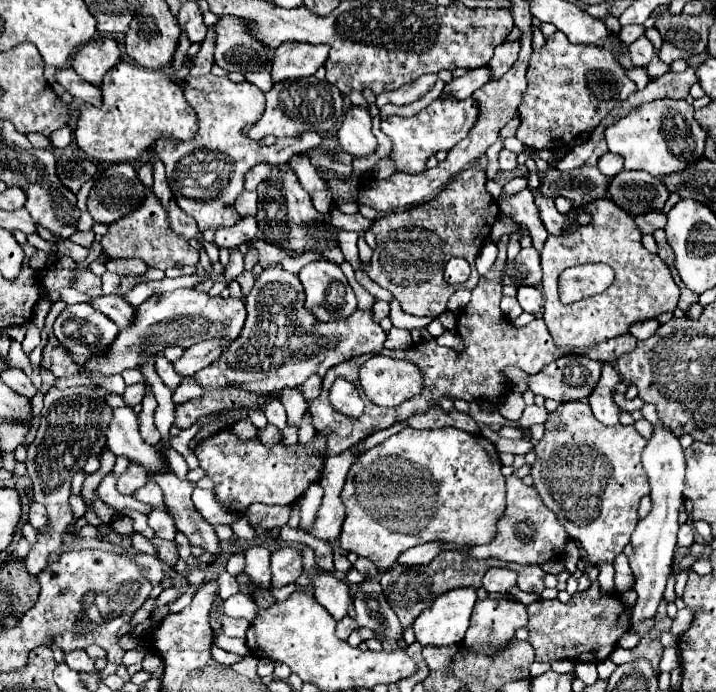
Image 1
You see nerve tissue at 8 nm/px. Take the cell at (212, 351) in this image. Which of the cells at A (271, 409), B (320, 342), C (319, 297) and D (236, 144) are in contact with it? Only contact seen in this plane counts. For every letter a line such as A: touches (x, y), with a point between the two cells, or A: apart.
A: apart
B: touches (212, 362)
C: apart
D: apart

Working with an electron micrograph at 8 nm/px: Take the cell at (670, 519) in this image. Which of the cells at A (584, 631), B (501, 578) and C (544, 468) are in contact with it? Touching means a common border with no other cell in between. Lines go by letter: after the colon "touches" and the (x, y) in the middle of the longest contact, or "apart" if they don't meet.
A: touches (630, 617)
B: apart
C: touches (644, 470)

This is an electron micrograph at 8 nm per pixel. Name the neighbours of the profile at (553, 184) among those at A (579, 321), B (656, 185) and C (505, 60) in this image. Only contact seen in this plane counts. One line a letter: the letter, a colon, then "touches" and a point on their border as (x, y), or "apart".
A: touches (589, 203)
B: touches (608, 188)
C: apart

